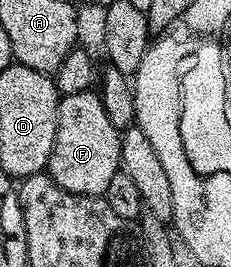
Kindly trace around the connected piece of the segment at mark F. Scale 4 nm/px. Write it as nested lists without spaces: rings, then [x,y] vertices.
[[[86,89],[77,95],[60,96],[59,114],[57,115],[57,135],[55,146],[51,152],[49,172],[53,180],[65,191],[77,195],[103,197],[107,192],[113,175],[120,172],[119,156],[121,155],[121,131],[109,123],[109,115],[105,115],[105,107],[101,103],[98,92]]]

